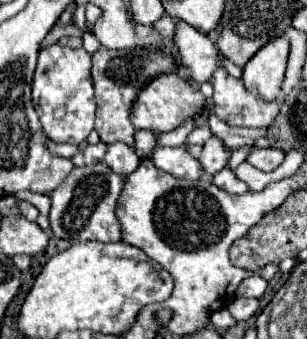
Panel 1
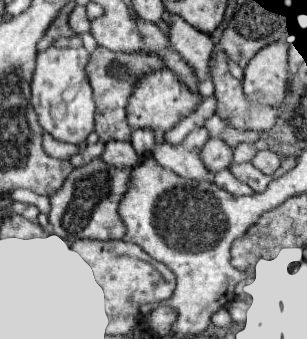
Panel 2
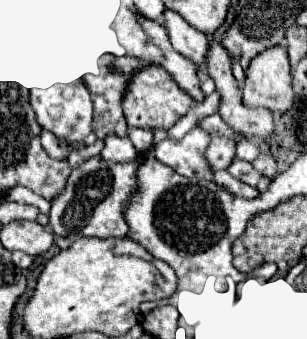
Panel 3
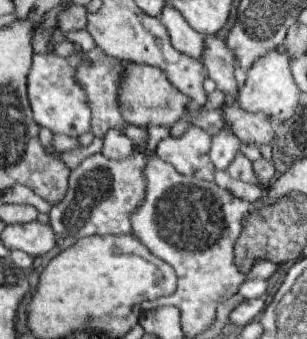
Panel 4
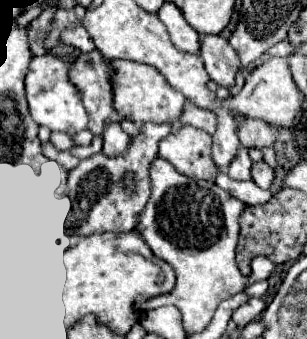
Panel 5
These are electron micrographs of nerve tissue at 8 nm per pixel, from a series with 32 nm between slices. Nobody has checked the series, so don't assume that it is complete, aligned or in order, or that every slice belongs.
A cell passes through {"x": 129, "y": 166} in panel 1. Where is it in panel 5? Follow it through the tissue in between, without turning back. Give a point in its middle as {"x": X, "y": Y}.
{"x": 115, "y": 141}

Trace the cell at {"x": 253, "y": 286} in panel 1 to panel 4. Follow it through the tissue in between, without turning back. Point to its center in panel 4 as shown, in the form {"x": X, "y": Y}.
{"x": 249, "y": 290}

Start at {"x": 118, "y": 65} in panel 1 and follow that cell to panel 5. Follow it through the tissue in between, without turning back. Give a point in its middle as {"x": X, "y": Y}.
{"x": 90, "y": 74}

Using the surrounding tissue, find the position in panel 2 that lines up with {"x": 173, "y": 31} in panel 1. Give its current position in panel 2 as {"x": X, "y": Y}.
{"x": 173, "y": 31}

